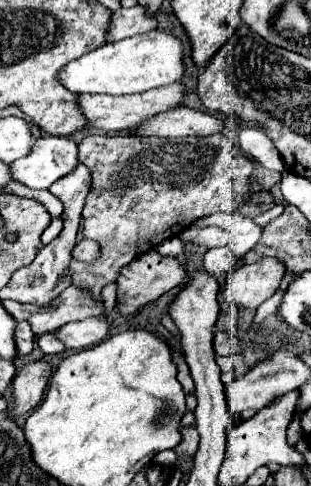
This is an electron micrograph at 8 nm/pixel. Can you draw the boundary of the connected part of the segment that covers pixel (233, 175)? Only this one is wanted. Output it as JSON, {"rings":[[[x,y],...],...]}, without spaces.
{"rings":[[[224,134],[204,138],[134,138],[134,136],[88,136],[78,146],[78,158],[92,172],[92,186],[86,194],[82,210],[82,234],[98,242],[100,256],[94,262],[70,262],[68,276],[74,286],[102,300],[100,292],[106,284],[114,282],[120,268],[130,264],[140,254],[154,250],[162,240],[178,236],[196,220],[214,212],[236,212],[252,194],[254,160],[248,158],[238,144]]]}

